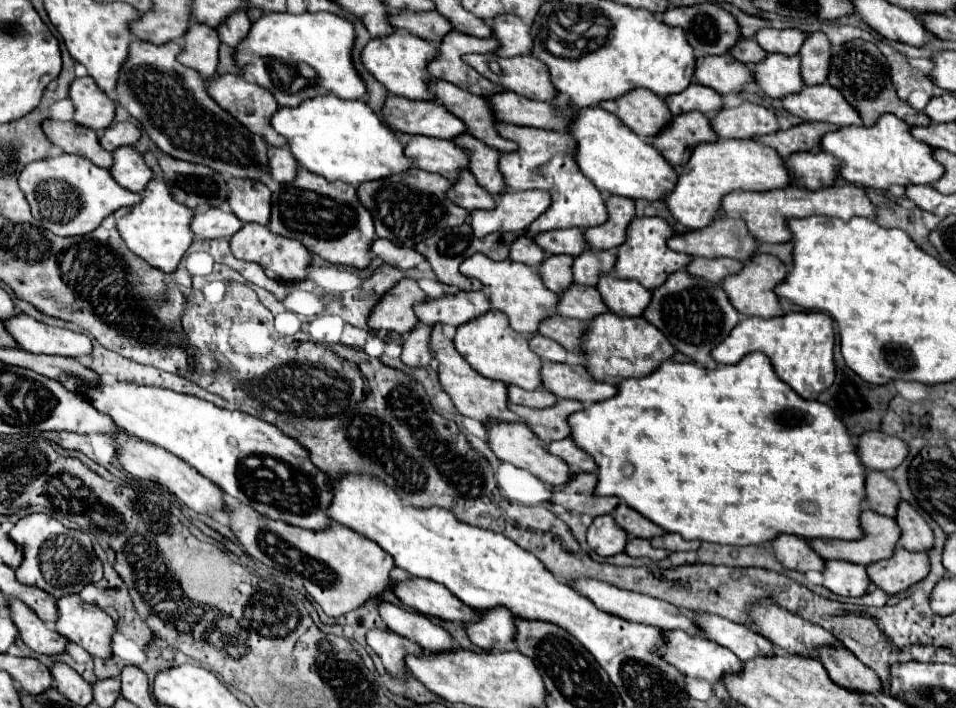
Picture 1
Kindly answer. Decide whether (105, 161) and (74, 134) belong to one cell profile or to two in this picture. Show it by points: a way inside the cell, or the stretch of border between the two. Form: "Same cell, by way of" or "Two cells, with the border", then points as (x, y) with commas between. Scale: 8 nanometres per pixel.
Same cell, by way of (89, 148)

